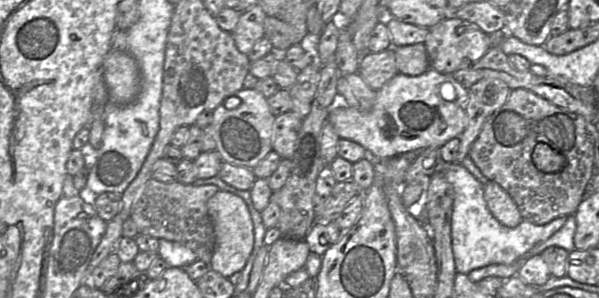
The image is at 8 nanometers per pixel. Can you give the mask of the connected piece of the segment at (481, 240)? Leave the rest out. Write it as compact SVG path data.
M442 162L441 171L435 173L442 173L445 179L452 185L454 191L451 236L455 268L458 273L467 275L470 271L487 265L512 264L519 259L526 258L536 245L546 241L566 223L568 216L558 217L544 225L536 225L523 219L518 226L509 228L502 225L491 214L484 199L484 185L481 184L462 164L459 162Z

